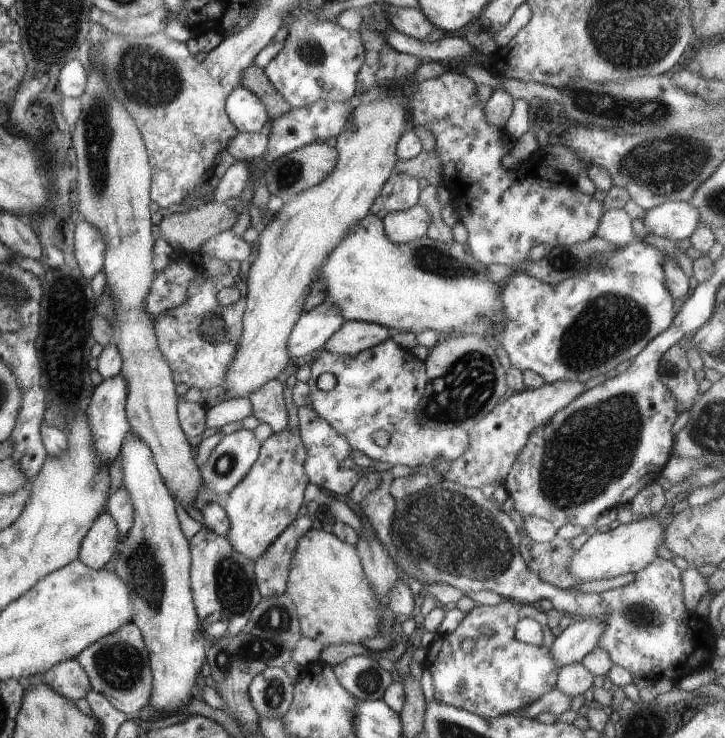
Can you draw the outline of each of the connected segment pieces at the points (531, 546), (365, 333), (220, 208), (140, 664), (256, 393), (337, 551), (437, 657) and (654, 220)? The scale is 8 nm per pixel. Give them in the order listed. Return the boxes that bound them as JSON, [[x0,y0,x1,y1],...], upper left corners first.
[[518,532,581,589],[321,321,387,356],[158,201,237,254],[75,623,152,712],[247,377,287,433],[285,524,380,647],[423,600,558,718],[640,201,698,241]]

